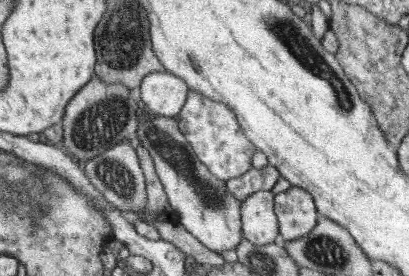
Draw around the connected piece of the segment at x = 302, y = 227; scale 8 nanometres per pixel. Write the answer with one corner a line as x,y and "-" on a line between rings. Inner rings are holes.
295,185
276,194
276,214
280,235
285,241
296,240
310,234
319,220
313,194

